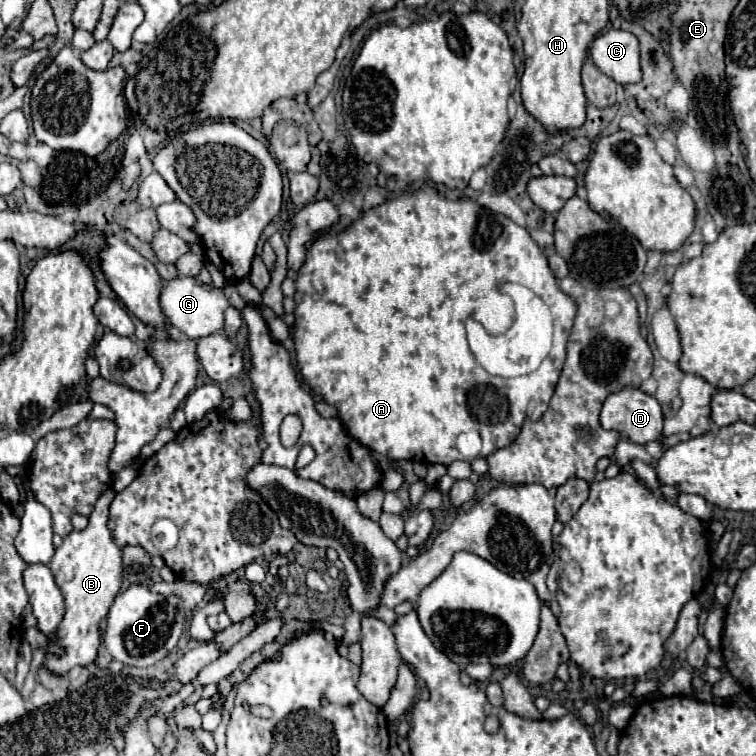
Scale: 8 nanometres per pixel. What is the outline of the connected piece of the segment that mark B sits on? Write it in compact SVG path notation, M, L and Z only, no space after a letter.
M107 489L97 505L95 511L89 515L89 525L83 531L71 531L65 535L63 545L55 549L53 559L49 561L49 567L57 579L59 589L65 597L65 615L63 621L57 627L57 639L55 643L65 651L65 655L49 653L51 639L33 639L33 629L27 629L27 641L31 649L43 649L43 667L51 671L53 675L67 675L75 665L91 665L95 659L95 651L99 649L101 635L99 635L99 623L109 613L109 607L115 599L115 595L121 589L121 549L113 543L113 535L107 527L109 519L109 505L113 501L115 491Z

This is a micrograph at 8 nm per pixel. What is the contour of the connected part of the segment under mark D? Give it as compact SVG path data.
M623 387L617 393L611 393L601 409L599 421L605 429L613 429L613 431L623 431L623 435L639 445L645 445L649 441L661 439L663 437L663 413L661 413L661 405L653 395L647 395L641 389L635 387Z

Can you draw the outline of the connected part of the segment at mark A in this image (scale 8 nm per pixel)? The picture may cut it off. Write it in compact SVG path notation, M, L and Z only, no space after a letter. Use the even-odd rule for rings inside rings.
M423 185L419 191L407 191L395 199L389 199L377 207L371 207L369 211L363 211L361 217L355 223L351 223L347 229L343 229L341 233L323 233L321 237L317 237L305 253L305 263L297 271L293 299L295 299L293 341L295 341L296 368L301 374L302 381L310 387L311 392L321 397L325 403L333 405L337 409L341 421L345 423L347 431L361 445L369 447L371 451L379 453L381 457L395 459L395 461L409 459L409 461L419 461L419 463L443 463L443 465L451 465L453 461L463 460L462 454L456 447L459 435L478 435L482 441L479 457L487 457L495 449L501 449L501 447L507 447L509 443L513 443L513 439L521 431L525 417L531 417L533 421L537 421L547 411L549 399L555 391L555 385L561 375L561 367L565 363L565 345L567 345L569 331L573 327L573 319L577 313L577 305L573 303L573 299L569 295L565 295L559 289L555 275L551 273L551 269L547 265L545 253L535 245L535 241L531 239L531 235L525 227L513 223L509 217L505 217L501 213L495 213L491 209L477 205L471 199L451 201L447 197L441 197L429 185Z

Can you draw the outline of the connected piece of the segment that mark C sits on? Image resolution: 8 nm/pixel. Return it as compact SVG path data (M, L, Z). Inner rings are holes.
M619 29L603 31L593 39L589 53L593 63L617 83L629 85L641 81L639 43L633 33Z

